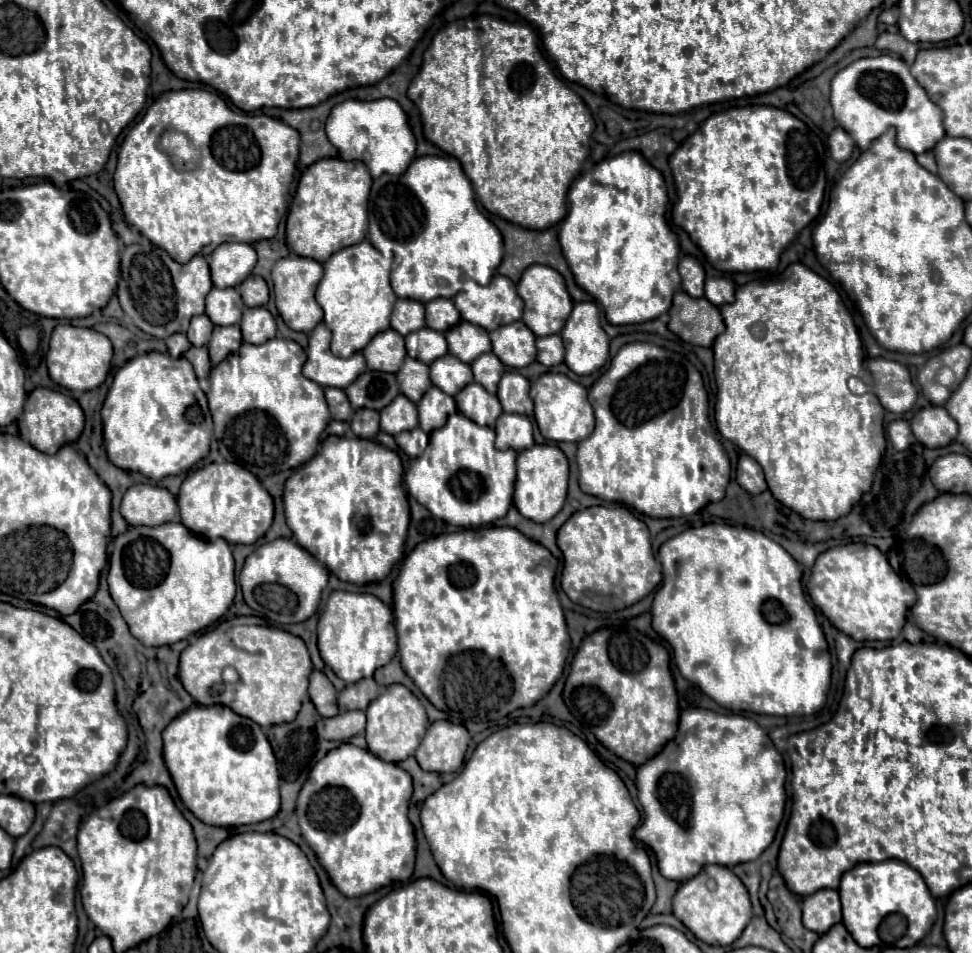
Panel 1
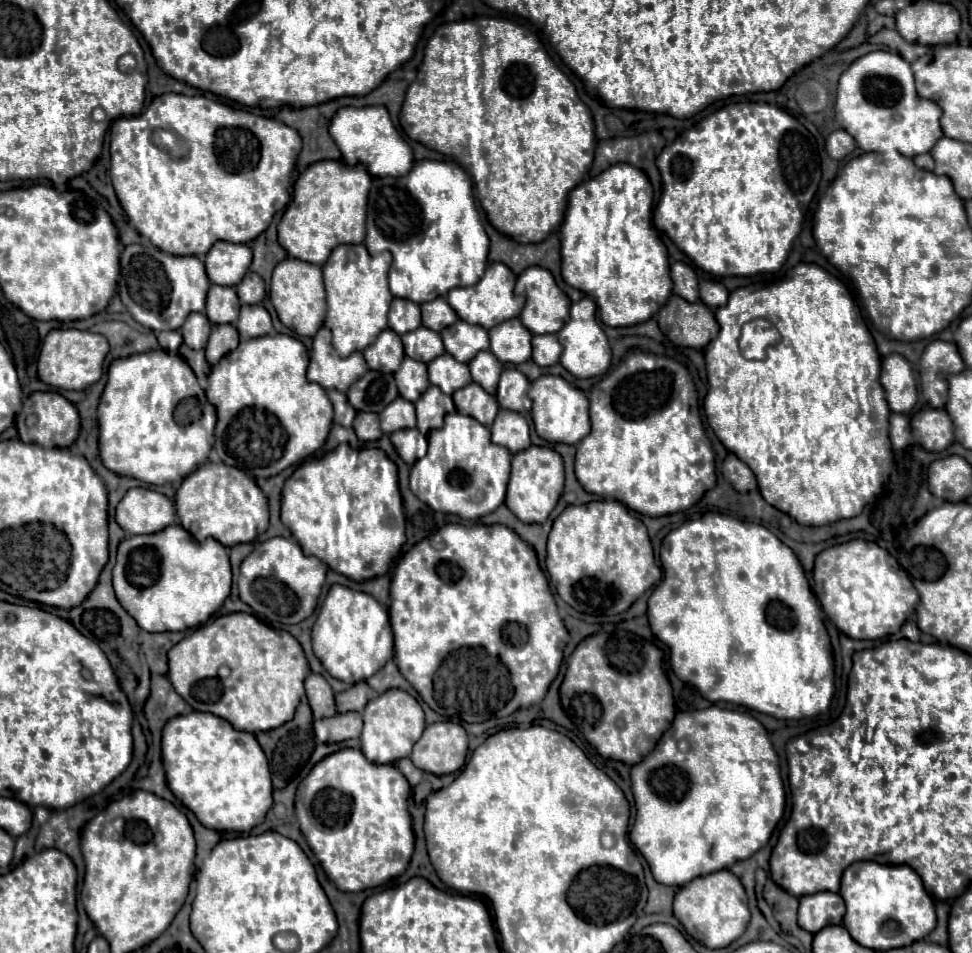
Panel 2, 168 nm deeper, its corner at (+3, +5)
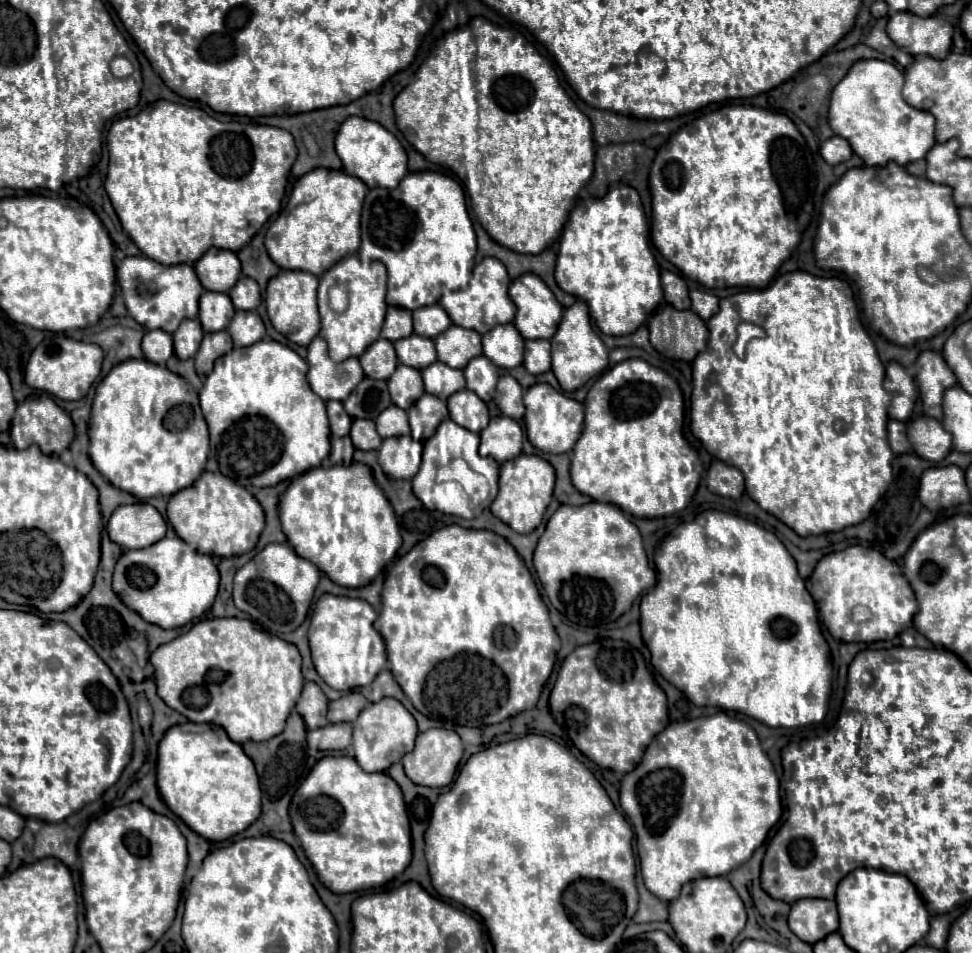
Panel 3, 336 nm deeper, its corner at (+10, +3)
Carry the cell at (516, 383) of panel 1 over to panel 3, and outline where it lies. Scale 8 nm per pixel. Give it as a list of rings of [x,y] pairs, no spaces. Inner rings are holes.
[[[504,374],[498,380],[498,392],[494,398],[496,406],[504,416],[520,420],[524,416],[524,402],[522,402],[522,388],[518,380],[510,374]]]

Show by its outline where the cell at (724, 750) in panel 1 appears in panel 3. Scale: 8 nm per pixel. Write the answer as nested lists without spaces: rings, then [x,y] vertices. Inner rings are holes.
[[[718,712],[714,716],[702,716],[702,718],[694,718],[694,720],[684,720],[684,722],[670,722],[666,726],[666,730],[662,730],[660,734],[654,736],[654,742],[646,748],[646,754],[638,766],[640,768],[634,768],[620,782],[620,806],[622,806],[624,814],[628,816],[632,828],[634,828],[634,834],[636,834],[636,848],[638,848],[644,884],[654,896],[658,896],[664,902],[678,898],[684,882],[704,878],[704,876],[724,876],[730,870],[744,864],[752,856],[752,852],[764,844],[770,828],[780,820],[780,814],[782,814],[780,784],[778,784],[778,776],[774,774],[774,766],[772,766],[770,758],[764,754],[754,728],[748,726],[744,720],[730,718],[726,712]]]

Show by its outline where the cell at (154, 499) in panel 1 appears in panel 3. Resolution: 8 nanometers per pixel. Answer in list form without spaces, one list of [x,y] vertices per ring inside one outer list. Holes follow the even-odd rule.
[[[138,502],[118,506],[112,512],[106,530],[110,540],[116,544],[128,550],[136,550],[158,542],[166,534],[166,522],[154,506]]]

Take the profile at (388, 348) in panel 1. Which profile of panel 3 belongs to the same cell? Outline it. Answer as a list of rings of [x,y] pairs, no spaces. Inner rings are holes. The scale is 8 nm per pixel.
[[[378,338],[376,342],[372,342],[366,352],[360,356],[360,364],[364,368],[364,374],[368,378],[374,380],[388,380],[390,374],[396,370],[398,360],[396,360],[396,352],[390,340]]]

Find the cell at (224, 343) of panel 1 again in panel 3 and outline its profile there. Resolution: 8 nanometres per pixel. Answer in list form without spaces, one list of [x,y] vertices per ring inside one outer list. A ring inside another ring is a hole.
[[[226,330],[218,334],[206,334],[202,340],[202,346],[196,354],[196,372],[198,374],[208,374],[214,366],[214,360],[228,354],[232,350],[232,338]]]

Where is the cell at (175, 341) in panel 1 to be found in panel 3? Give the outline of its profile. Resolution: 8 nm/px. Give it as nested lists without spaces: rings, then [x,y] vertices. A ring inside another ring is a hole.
[[[150,330],[142,338],[142,350],[144,350],[144,356],[150,362],[166,364],[166,360],[174,352],[174,348],[172,348],[172,336],[166,334],[164,330]]]

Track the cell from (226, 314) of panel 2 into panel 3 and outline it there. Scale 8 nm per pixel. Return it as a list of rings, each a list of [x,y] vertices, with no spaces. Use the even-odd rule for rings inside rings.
[[[206,290],[200,298],[200,322],[206,332],[220,332],[228,328],[234,312],[236,310],[228,294]]]

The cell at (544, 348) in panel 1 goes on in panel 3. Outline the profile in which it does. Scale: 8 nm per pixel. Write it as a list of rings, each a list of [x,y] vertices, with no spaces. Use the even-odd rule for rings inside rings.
[[[526,340],[524,366],[530,374],[542,374],[550,370],[550,342],[548,340]]]

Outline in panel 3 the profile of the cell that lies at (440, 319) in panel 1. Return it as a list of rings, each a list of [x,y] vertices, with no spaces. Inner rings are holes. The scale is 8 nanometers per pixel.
[[[440,304],[434,306],[422,306],[414,310],[414,332],[426,338],[436,338],[440,332],[444,332],[450,326],[448,314],[442,310]]]

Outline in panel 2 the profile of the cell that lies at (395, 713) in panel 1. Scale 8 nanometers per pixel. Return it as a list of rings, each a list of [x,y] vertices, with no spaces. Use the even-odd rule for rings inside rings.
[[[387,690],[375,700],[371,700],[363,710],[363,732],[361,732],[361,750],[373,764],[393,764],[401,758],[407,758],[413,744],[421,738],[425,730],[425,716],[417,700],[405,690]]]

